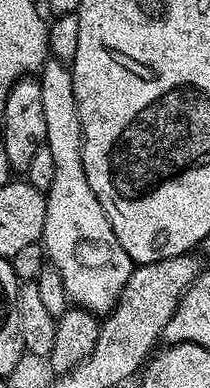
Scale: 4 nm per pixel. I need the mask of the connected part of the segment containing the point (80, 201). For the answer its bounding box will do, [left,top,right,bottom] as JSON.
[39,57,135,317]

